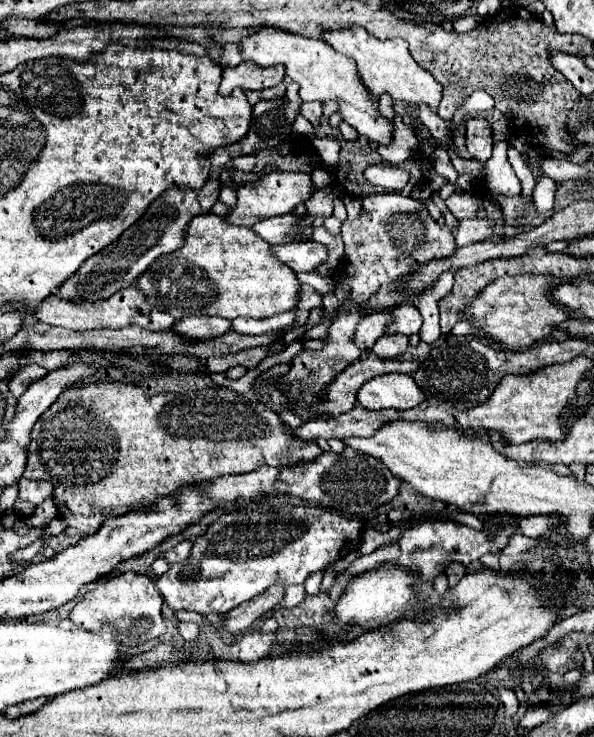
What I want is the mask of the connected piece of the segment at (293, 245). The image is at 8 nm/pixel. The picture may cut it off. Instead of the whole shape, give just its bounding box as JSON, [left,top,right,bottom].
[272,242,326,272]

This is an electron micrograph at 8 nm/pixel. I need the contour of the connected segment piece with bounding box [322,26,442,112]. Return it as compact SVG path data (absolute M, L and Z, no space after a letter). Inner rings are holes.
M362 26L324 30L322 38L338 52L344 52L346 56L354 58L356 72L372 96L380 98L386 92L392 96L392 100L400 100L416 110L420 104L428 104L434 112L438 110L438 104L442 98L442 86L424 68L420 68L414 62L414 58L408 52L408 44L402 38L382 42L382 40L370 36Z

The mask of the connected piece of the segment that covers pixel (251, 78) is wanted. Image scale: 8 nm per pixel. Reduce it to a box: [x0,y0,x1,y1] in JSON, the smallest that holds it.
[220,62,285,96]

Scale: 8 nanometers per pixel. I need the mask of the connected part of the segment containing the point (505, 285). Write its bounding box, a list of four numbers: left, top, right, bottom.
[464,274,568,350]

